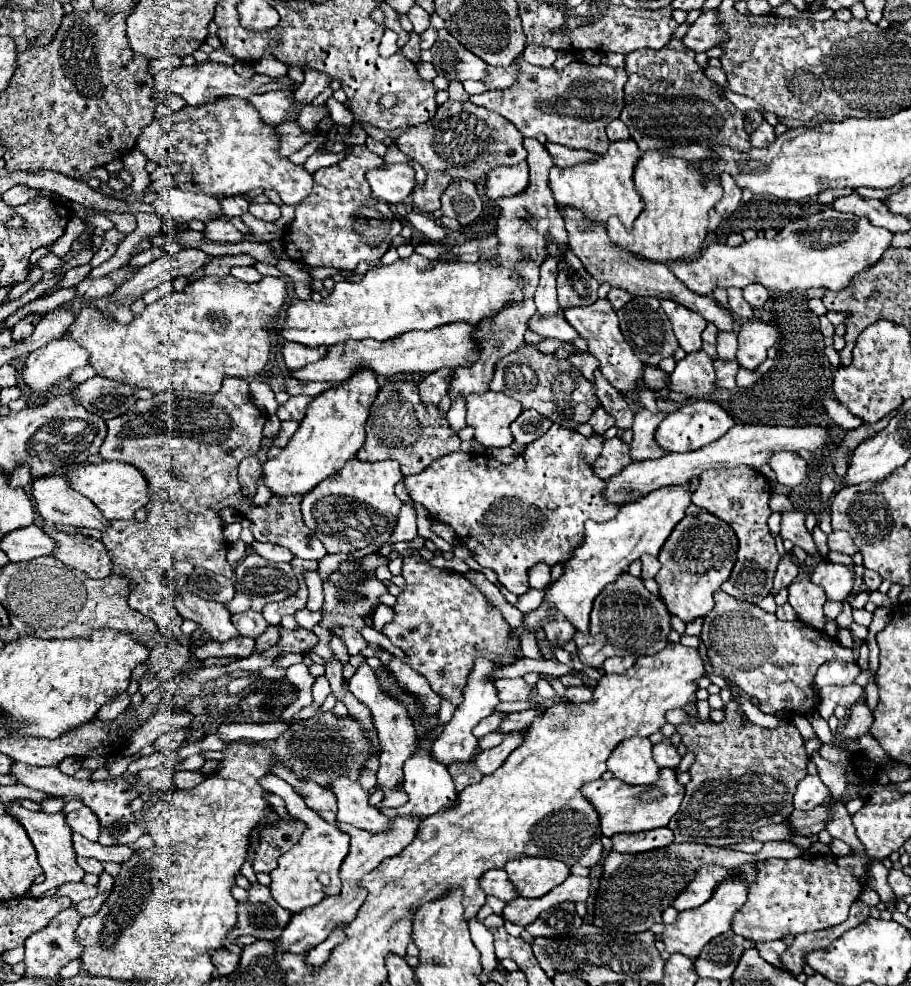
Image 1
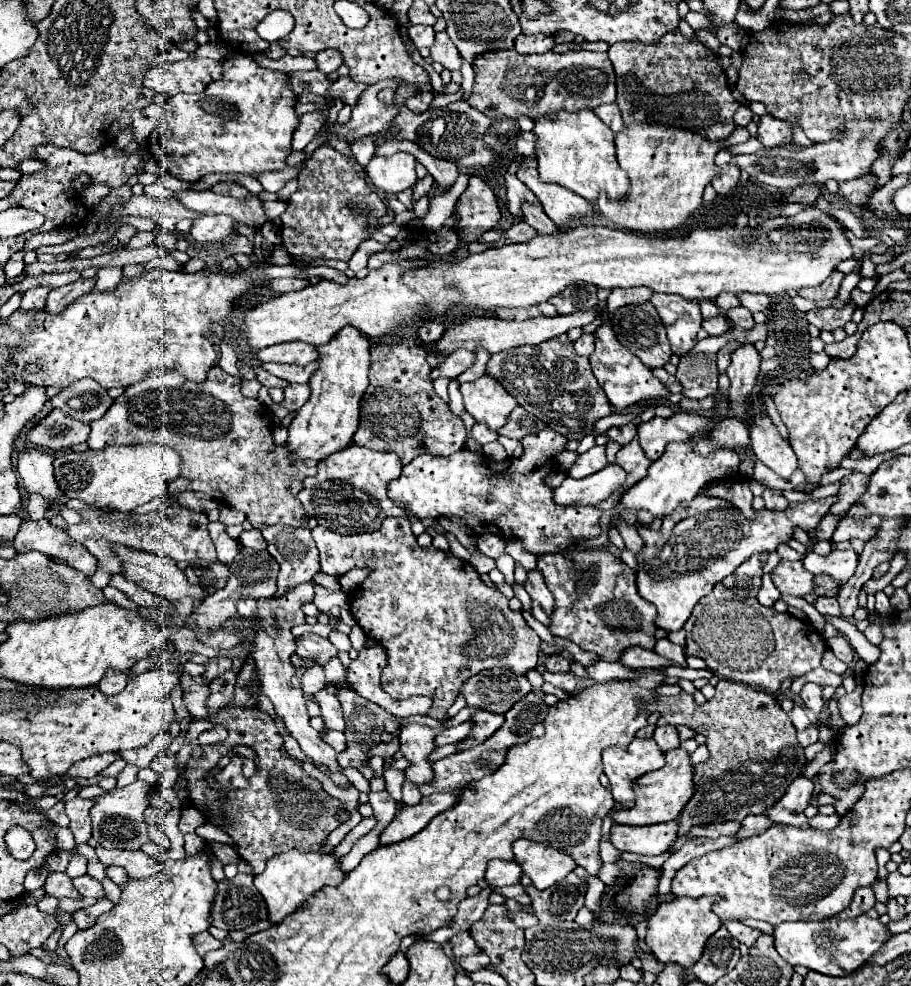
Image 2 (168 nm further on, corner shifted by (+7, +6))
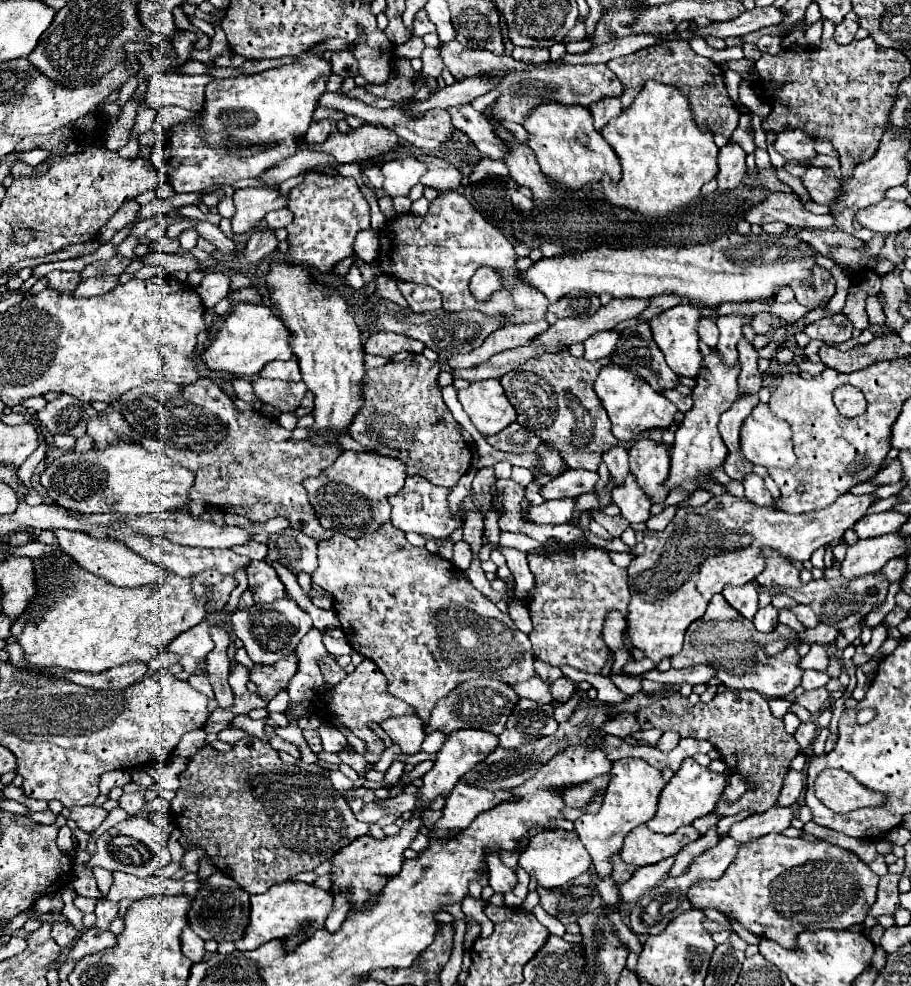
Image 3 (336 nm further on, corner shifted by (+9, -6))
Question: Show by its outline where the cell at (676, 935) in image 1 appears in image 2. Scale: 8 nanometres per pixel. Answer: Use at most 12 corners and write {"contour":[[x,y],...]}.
{"contour":[[721,896],[675,898],[651,916],[653,956],[691,968],[721,926]]}

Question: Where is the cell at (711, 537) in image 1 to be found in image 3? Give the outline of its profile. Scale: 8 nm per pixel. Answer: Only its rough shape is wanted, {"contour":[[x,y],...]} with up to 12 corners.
{"contour":[[725,492],[643,534],[625,636],[679,654],[713,594],[807,562],[875,502],[787,514]]}

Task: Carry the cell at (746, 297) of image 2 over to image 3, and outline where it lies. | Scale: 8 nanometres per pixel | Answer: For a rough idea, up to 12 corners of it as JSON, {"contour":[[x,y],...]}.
{"contour":[[767,312],[755,316],[751,326],[757,334],[769,334],[773,316]]}

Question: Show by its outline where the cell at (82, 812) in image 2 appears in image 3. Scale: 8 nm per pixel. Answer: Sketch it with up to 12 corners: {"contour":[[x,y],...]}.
{"contour":[[99,806],[71,810],[71,820],[85,832],[95,832],[107,812]]}

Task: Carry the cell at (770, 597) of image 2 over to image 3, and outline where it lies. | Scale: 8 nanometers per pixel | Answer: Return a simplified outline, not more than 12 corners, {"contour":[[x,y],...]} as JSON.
{"contour":[[761,608],[753,624],[759,632],[773,632],[779,624],[779,610]]}

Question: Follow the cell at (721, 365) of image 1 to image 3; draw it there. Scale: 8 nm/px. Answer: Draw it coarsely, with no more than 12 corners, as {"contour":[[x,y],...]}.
{"contour":[[747,314],[719,316],[719,344],[727,364],[737,362],[741,328],[751,324]]}

